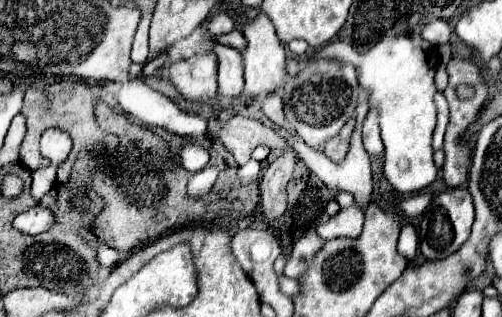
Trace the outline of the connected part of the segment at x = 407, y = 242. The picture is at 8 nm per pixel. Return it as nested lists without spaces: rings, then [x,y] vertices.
[[[403,225],[401,227],[401,235],[399,235],[399,253],[405,255],[405,259],[413,261],[415,253],[417,253],[417,235],[413,225]]]

